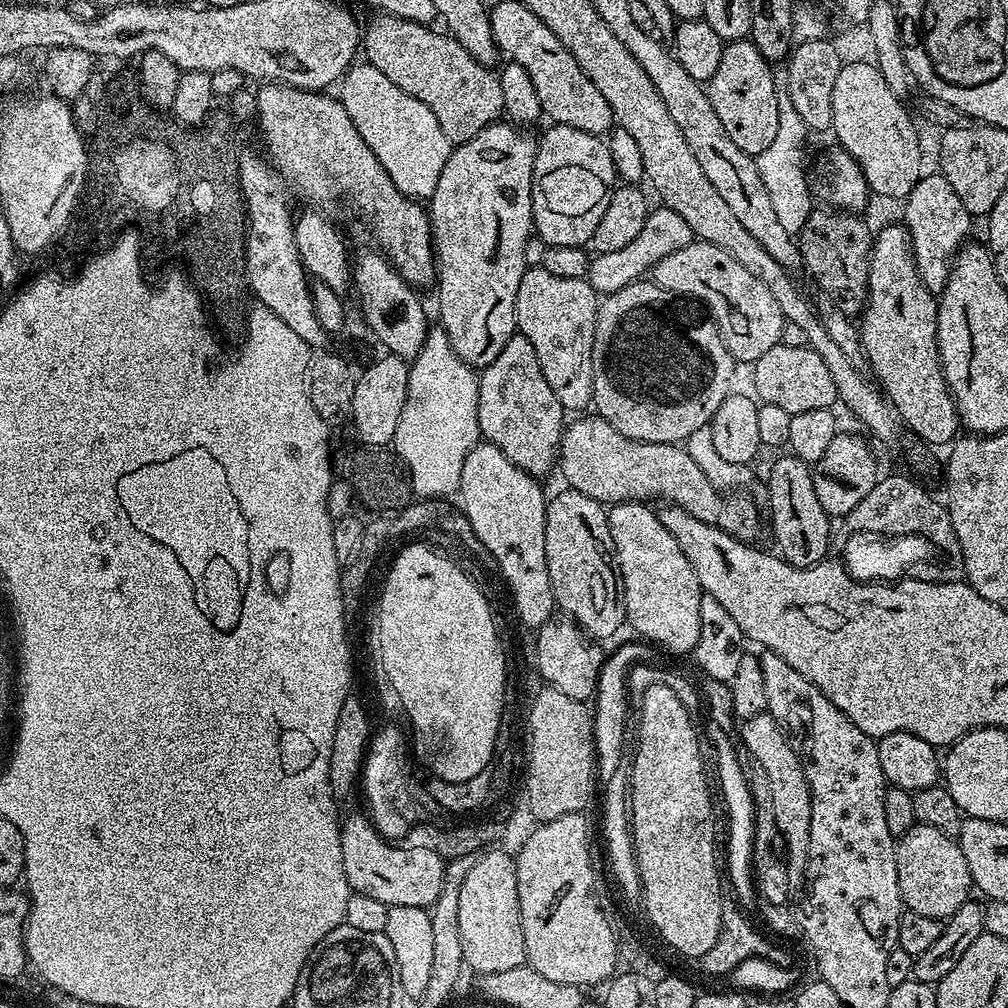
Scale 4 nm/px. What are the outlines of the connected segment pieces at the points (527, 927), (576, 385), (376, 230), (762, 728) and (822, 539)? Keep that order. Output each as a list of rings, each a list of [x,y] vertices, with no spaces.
[[[575,812],[562,814],[562,818],[537,823],[526,844],[514,856],[526,963],[528,967],[538,970],[538,974],[551,978],[554,982],[566,982],[577,986],[600,983],[603,985],[617,971],[618,937],[596,901],[596,872],[592,869],[592,852],[588,849],[586,817],[584,812]]]
[[[525,267],[522,282],[518,282],[516,326],[519,335],[530,338],[530,346],[534,346],[534,354],[538,354],[538,366],[542,366],[550,390],[554,390],[554,398],[558,398],[569,413],[576,412],[572,414],[583,413],[592,403],[592,347],[597,303],[597,292],[584,278],[558,278],[558,274],[550,274],[545,268]]]
[[[268,82],[264,89],[256,92],[257,108],[254,120],[260,123],[268,156],[276,167],[276,172],[297,192],[308,200],[352,200],[352,204],[368,219],[372,236],[377,240],[379,251],[392,261],[402,279],[413,286],[432,284],[436,278],[436,257],[432,242],[432,222],[430,212],[421,201],[404,196],[398,186],[386,174],[382,162],[366,146],[366,138],[358,134],[358,126],[346,114],[346,106],[335,95],[327,91],[307,92],[292,88],[288,84]]]
[[[768,712],[743,721],[738,728],[738,740],[743,743],[755,761],[763,767],[770,782],[771,797],[774,798],[774,816],[777,818],[779,839],[784,840],[784,852],[788,855],[788,887],[803,889],[808,875],[808,851],[810,850],[810,818],[812,817],[812,791],[804,773],[800,755],[792,749],[780,724]]]
[[[785,454],[772,464],[768,472],[768,512],[772,515],[775,551],[781,560],[795,568],[820,564],[829,555],[833,521],[822,508],[812,481],[813,469],[804,460]]]

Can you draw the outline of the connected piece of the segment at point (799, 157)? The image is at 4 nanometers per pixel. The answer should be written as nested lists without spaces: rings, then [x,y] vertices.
[[[786,94],[781,95],[778,134],[774,137],[774,142],[770,142],[770,147],[754,157],[758,174],[766,185],[766,194],[770,194],[770,203],[774,206],[778,223],[793,234],[799,234],[803,230],[806,218],[810,218],[814,211],[814,197],[806,175],[806,160],[804,164],[804,143],[808,136],[810,137],[810,130],[806,122],[802,122],[798,110],[794,110],[794,102],[790,102]]]

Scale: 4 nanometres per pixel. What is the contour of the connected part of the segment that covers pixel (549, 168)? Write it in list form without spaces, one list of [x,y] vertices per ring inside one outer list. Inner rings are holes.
[[[552,124],[544,132],[544,137],[539,137],[536,146],[536,157],[534,158],[534,170],[532,171],[532,226],[535,235],[543,240],[548,247],[554,246],[574,246],[575,248],[584,248],[591,241],[594,230],[598,226],[598,221],[602,218],[602,214],[606,211],[606,205],[610,203],[610,194],[618,186],[618,177],[616,175],[616,167],[610,158],[610,150],[607,143],[601,137],[594,134],[586,134],[586,130],[574,130],[574,126],[566,126],[565,124]]]

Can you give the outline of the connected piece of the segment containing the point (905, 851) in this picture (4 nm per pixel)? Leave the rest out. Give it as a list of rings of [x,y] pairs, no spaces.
[[[916,824],[896,840],[896,869],[901,905],[914,914],[926,914],[926,918],[947,921],[958,906],[969,903],[968,895],[974,892],[970,866],[966,866],[959,843],[934,826]]]

